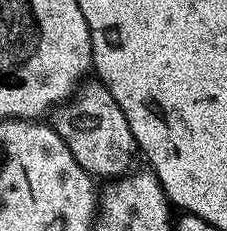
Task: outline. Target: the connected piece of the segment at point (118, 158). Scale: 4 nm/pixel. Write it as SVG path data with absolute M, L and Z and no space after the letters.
M84 82L70 101L50 112L49 123L55 128L61 141L69 145L73 161L77 161L77 165L81 165L81 169L85 169L93 177L98 177L100 180L103 178L103 181L118 179L136 166L137 148L133 129L129 129L129 121L125 121L121 105L113 101L113 93L109 93L104 83Z

